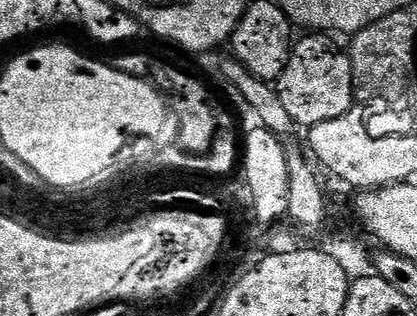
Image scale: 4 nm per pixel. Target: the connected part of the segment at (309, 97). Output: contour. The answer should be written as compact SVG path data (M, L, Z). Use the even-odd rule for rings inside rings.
M324 32L309 33L309 38L304 38L293 45L288 54L288 63L282 76L275 83L274 89L282 100L286 112L304 128L311 128L322 124L326 120L334 120L342 116L347 110L353 109L354 95L352 93L352 60L347 53L344 54L331 42L329 35Z

